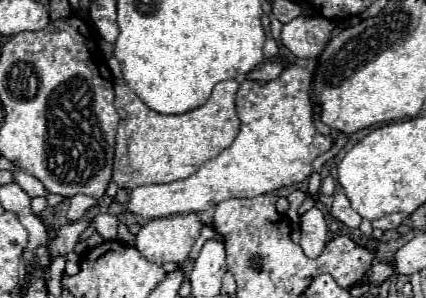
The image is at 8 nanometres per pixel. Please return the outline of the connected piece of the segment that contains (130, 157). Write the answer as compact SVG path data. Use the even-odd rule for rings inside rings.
M114 79L114 107L120 115L112 175L114 183L124 189L136 189L140 185L172 183L194 175L202 163L230 147L238 135L240 121L234 109L236 91L236 79L220 81L202 107L182 115L162 115L146 107L122 79Z

